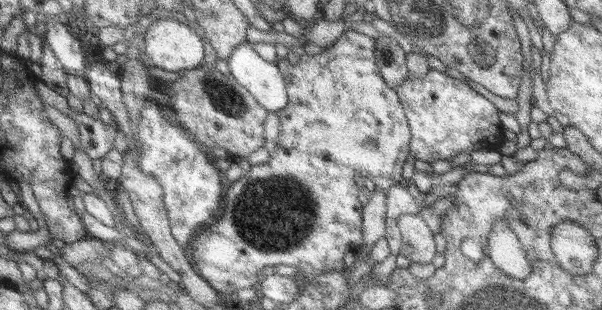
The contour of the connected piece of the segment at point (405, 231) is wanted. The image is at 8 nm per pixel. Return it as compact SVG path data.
M401 215L398 220L399 236L401 236L400 254L406 256L411 263L429 264L433 262L433 257L437 254L433 232L427 227L421 215Z

